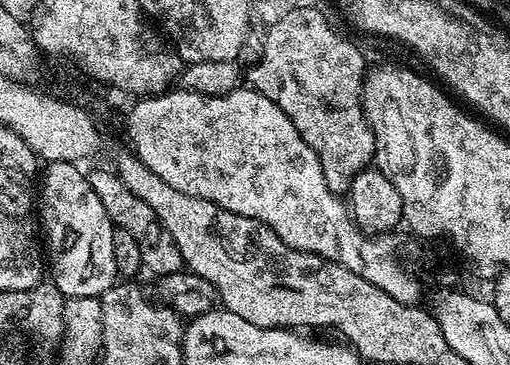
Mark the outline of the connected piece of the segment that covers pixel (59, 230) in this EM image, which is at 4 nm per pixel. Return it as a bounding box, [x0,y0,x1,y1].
[40,163,119,299]

